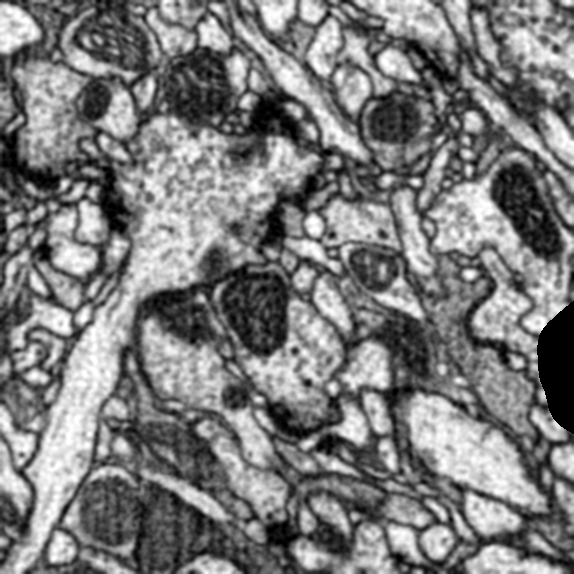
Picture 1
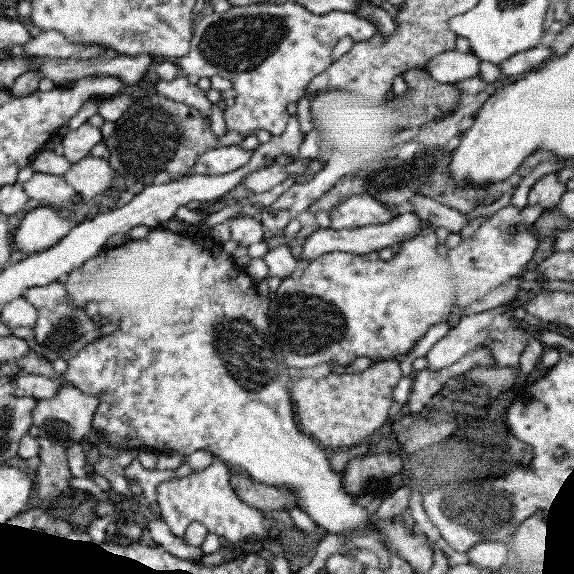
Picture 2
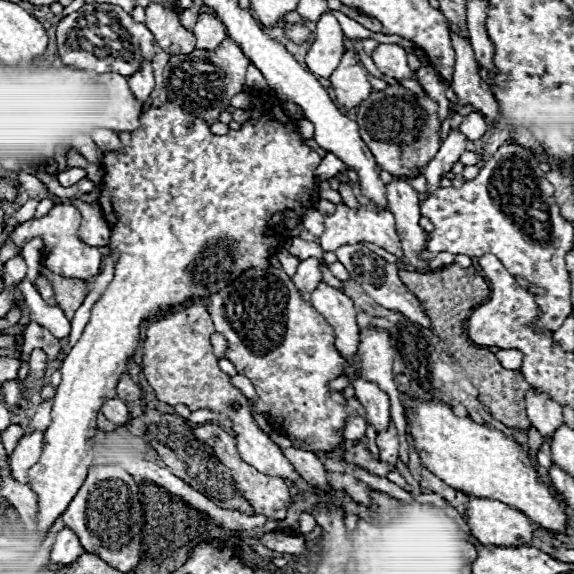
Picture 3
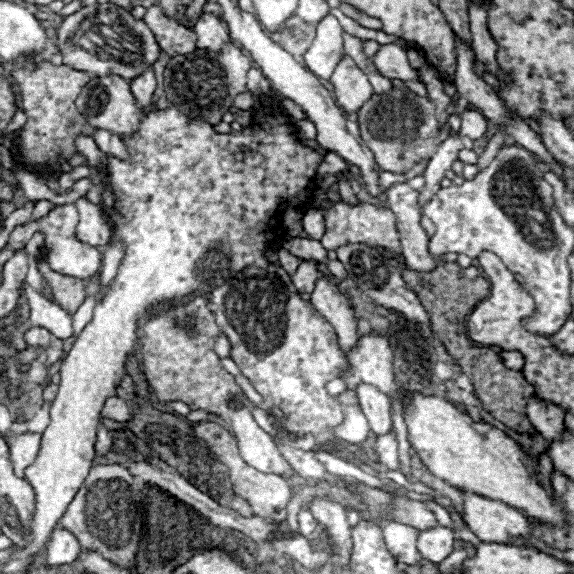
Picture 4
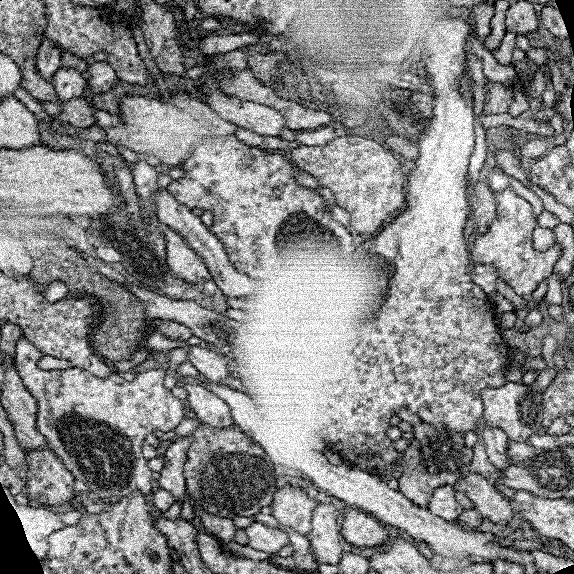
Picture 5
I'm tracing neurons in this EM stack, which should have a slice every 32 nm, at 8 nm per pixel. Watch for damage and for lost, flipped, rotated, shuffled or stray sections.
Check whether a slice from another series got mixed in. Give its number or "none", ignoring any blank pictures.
none

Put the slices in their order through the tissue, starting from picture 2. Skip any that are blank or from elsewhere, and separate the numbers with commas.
2, 5, 3, 4, 1

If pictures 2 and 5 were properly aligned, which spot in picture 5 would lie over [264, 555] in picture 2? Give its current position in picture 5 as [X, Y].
[528, 169]

